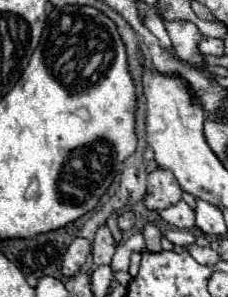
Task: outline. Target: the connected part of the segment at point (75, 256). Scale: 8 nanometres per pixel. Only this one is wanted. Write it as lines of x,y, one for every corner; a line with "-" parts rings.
76,237
72,241
72,245
68,247
66,255
64,255
64,261
62,261
62,275
64,277
72,277
80,271
82,263
86,263
86,257
90,253
90,241
82,239
82,237

